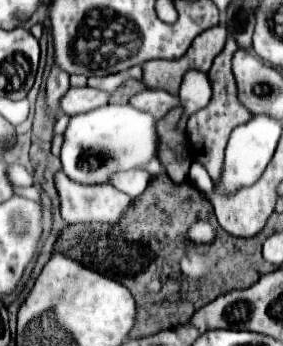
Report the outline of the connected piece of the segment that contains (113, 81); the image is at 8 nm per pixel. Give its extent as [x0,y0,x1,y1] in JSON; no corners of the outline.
[89,72,127,92]

